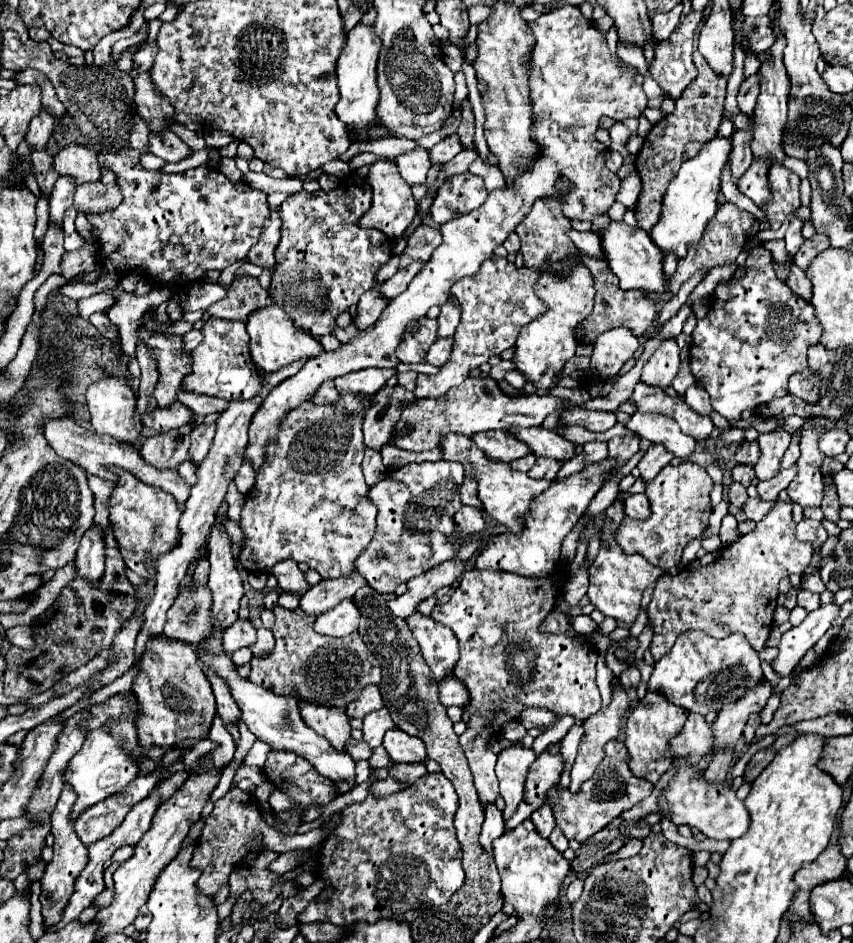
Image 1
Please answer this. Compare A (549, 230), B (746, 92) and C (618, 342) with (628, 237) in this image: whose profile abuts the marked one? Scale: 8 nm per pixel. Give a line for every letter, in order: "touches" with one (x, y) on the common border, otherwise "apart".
A: apart
B: apart
C: apart

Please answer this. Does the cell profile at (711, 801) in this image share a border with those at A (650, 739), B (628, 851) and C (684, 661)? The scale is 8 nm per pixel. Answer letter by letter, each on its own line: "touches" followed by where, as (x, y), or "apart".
A: touches (670, 742)
B: apart
C: touches (697, 712)

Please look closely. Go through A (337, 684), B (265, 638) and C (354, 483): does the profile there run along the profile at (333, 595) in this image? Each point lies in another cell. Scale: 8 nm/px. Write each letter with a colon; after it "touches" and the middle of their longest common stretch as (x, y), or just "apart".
A: touches (306, 612)
B: apart
C: touches (339, 576)

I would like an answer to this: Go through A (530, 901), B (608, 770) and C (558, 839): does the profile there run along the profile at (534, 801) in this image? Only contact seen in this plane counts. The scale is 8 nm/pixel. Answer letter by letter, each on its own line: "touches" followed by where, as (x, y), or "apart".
A: touches (517, 825)
B: touches (548, 790)
C: apart

